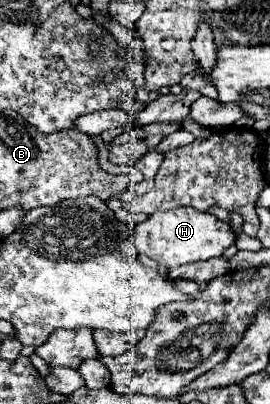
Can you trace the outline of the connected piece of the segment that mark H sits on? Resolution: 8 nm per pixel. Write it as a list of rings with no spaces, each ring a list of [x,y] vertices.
[[[182,207],[178,211],[156,211],[146,221],[138,223],[132,231],[132,241],[138,249],[138,255],[146,255],[158,265],[168,269],[186,265],[192,261],[206,261],[212,257],[220,257],[226,247],[234,243],[236,235],[228,223],[220,221],[210,213],[192,211],[190,207]]]

